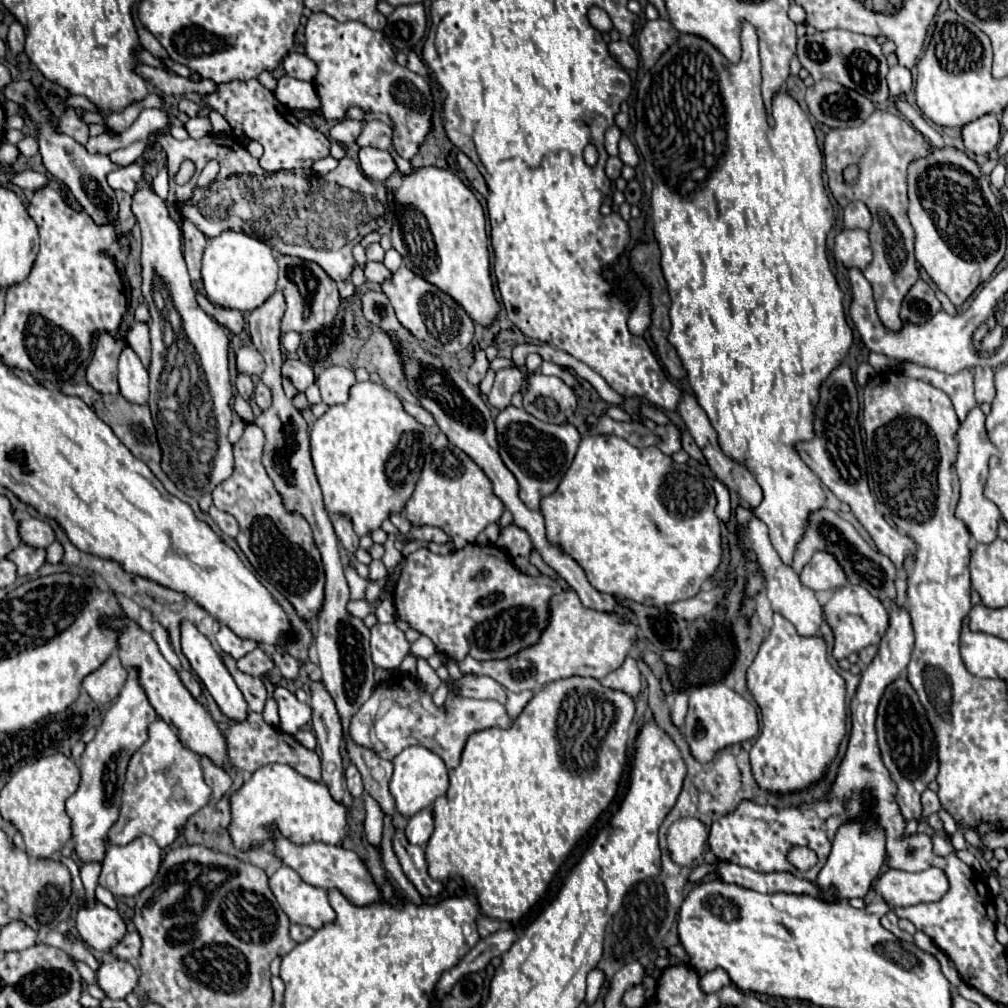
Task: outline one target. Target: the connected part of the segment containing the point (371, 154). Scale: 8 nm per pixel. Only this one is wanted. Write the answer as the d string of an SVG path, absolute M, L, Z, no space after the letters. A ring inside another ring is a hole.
M359 148L357 158L365 176L377 182L383 182L397 168L391 154L379 148Z

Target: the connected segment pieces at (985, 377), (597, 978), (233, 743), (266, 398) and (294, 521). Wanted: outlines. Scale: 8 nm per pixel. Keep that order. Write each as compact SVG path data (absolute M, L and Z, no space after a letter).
M977 366L977 368L973 368L973 372L975 372L975 398L977 398L977 402L979 404L993 402L995 394L997 394L995 384L993 384L993 374L995 374L993 368Z
M591 970L589 976L587 976L587 996L585 996L585 1004L587 1006L593 1006L599 990L603 986L603 972L601 970Z
M249 712L247 720L243 722L233 722L233 728L227 734L227 744L229 744L229 756L235 768L239 770L247 770L247 772L255 772L257 768L265 766L265 764L273 764L273 762L281 762L281 764L289 764L291 768L295 768L299 774L319 782L321 780L321 760L317 756L315 750L307 750L301 742L297 742L291 734L269 726L261 714Z
M259 380L257 386L255 386L255 394L253 394L253 398L255 398L257 406L259 406L261 410L265 410L265 408L269 408L269 404L271 404L271 390Z
M245 426L243 436L233 446L235 470L231 478L227 478L213 490L213 504L219 510L235 516L235 520L239 522L237 544L255 572L263 580L273 584L281 594L285 594L285 598L293 604L305 624L311 626L317 618L317 612L321 612L321 604L325 602L325 568L307 520L299 514L289 514L283 508L273 482L265 474L265 468L261 464L263 440L265 434L259 426Z

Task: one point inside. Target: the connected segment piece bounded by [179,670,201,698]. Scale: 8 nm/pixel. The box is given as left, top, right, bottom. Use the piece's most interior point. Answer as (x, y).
(191, 684)

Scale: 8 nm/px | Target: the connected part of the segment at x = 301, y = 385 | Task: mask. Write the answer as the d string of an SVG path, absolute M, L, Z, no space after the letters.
M285 360L283 362L283 376L287 376L299 392L305 392L311 384L315 384L313 370L309 366L301 364L299 360Z

